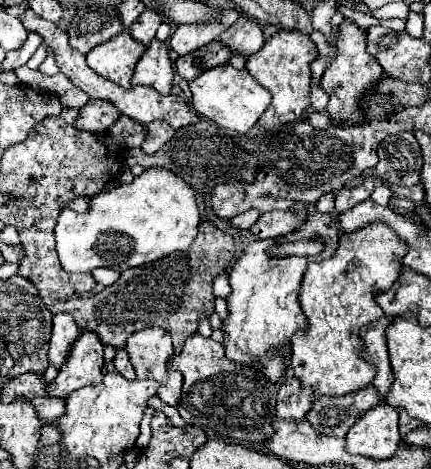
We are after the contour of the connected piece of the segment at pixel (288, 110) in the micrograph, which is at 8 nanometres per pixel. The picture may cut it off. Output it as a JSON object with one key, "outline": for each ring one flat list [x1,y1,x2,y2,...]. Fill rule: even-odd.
{"outline":[[280,29,266,39,262,49,246,61,246,71,272,93,272,103,260,117,260,125,268,131,278,131,286,123,294,123,310,107,310,63,318,57,312,39,300,31]]}

